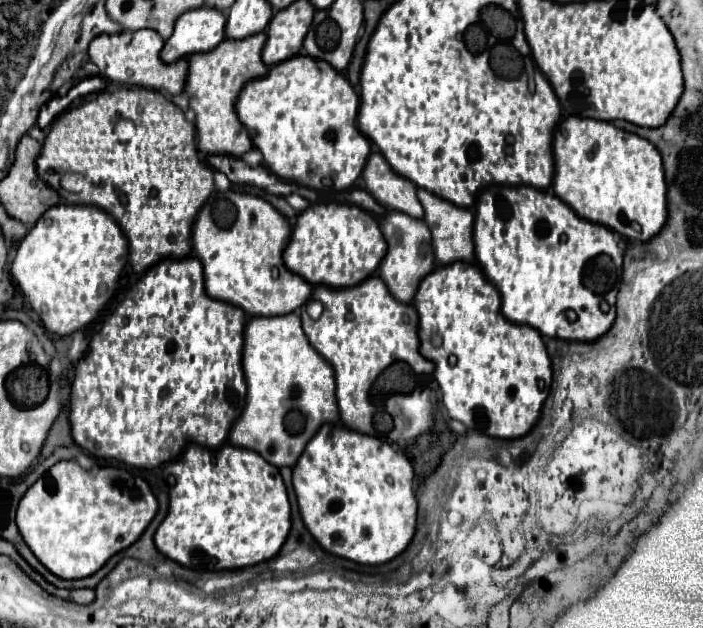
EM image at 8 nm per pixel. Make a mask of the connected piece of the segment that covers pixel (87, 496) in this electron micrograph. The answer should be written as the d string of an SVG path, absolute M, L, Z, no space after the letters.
M62 461L42 475L30 491L26 491L16 511L16 523L26 545L46 565L46 569L62 579L82 579L94 575L112 555L136 543L154 519L156 511L158 499L142 477L120 467L96 465L92 469L82 469L76 461Z

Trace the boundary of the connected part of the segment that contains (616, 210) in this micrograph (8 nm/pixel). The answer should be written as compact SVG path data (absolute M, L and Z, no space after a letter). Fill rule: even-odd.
M566 117L560 121L554 135L554 157L556 157L556 175L552 189L564 203L574 207L576 215L580 215L582 219L610 227L612 231L632 241L650 241L666 225L664 167L658 149L650 141L620 131L606 121ZM632 223L636 223L640 229L632 229Z

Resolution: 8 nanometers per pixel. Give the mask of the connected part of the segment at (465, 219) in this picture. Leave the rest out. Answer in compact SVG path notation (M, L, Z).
M418 189L418 199L424 207L424 221L432 231L432 245L436 259L442 265L450 265L456 261L474 263L474 213L466 207L458 207L454 203L446 203L446 199L440 199L432 195L430 191Z

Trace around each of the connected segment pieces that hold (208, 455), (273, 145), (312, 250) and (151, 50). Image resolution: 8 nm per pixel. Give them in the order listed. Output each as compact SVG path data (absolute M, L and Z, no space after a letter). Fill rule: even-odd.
M190 443L176 461L166 465L166 471L176 477L176 485L170 489L168 515L154 535L158 551L196 571L240 569L278 555L292 527L290 503L280 471L274 471L274 465L266 463L262 455L234 445L210 449Z
M298 55L274 65L268 75L250 81L236 103L238 117L248 129L252 143L262 151L266 167L286 181L302 183L312 189L324 189L326 179L332 181L334 189L348 189L348 185L360 177L370 155L370 141L358 129L358 107L360 99L348 79L344 79L328 63L322 63L322 59L312 59L308 55Z
M316 203L298 215L290 243L284 251L284 265L310 285L354 287L374 275L388 251L374 215L356 205Z
M140 29L140 31L122 31L112 35L98 35L88 49L88 55L92 63L100 69L100 75L118 81L124 85L140 85L146 89L158 89L166 91L170 95L180 95L186 85L188 75L188 61L180 59L178 63L162 63L160 51L164 47L164 39L152 31L152 29Z

